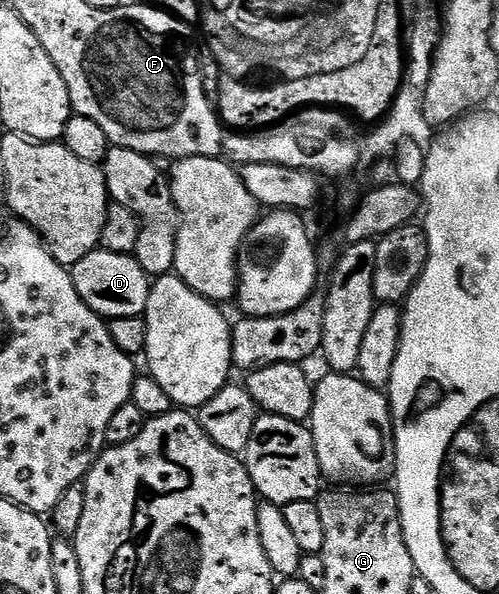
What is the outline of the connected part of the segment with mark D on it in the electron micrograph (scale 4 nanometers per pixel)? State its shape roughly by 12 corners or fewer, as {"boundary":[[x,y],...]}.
{"boundary":[[99,249],[70,271],[103,319],[145,316],[152,279],[133,255]]}

